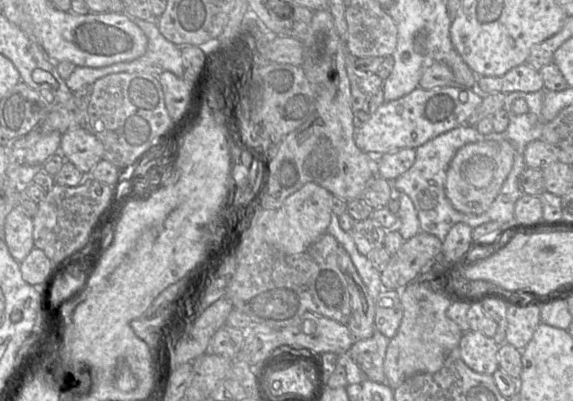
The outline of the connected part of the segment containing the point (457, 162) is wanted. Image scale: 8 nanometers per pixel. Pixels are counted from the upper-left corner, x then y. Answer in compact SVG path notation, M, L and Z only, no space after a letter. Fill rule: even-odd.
M484 140L461 147L449 164L445 182L445 194L453 207L464 214L486 212L512 169L514 155L515 148L506 140Z

